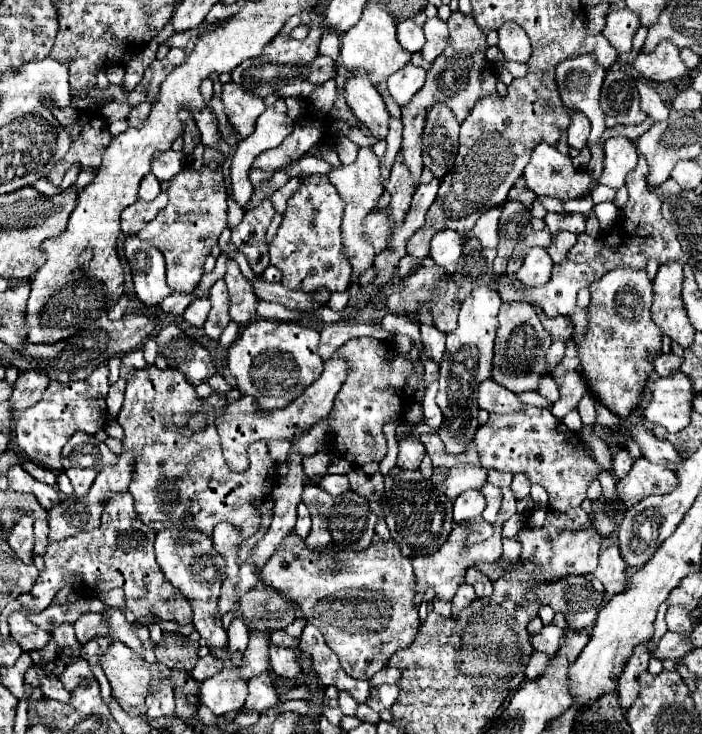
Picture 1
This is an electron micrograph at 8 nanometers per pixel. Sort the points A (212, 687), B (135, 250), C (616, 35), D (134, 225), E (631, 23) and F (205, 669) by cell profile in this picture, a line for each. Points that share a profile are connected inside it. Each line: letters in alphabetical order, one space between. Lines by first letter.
A
B
C E
D
F

